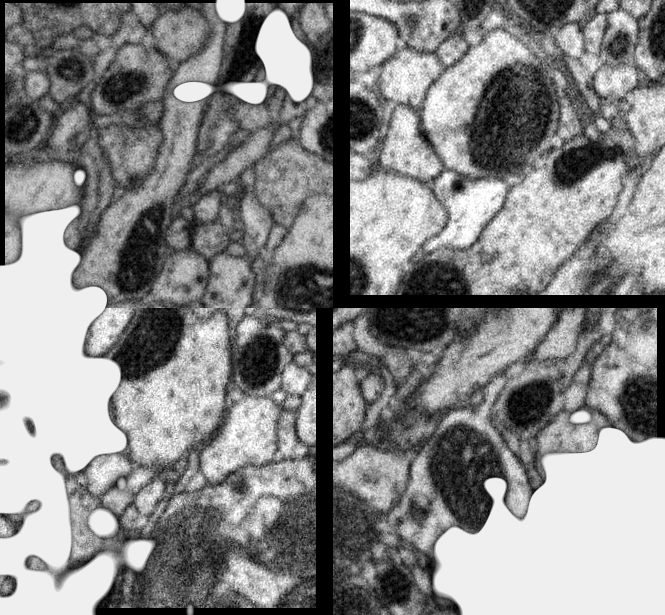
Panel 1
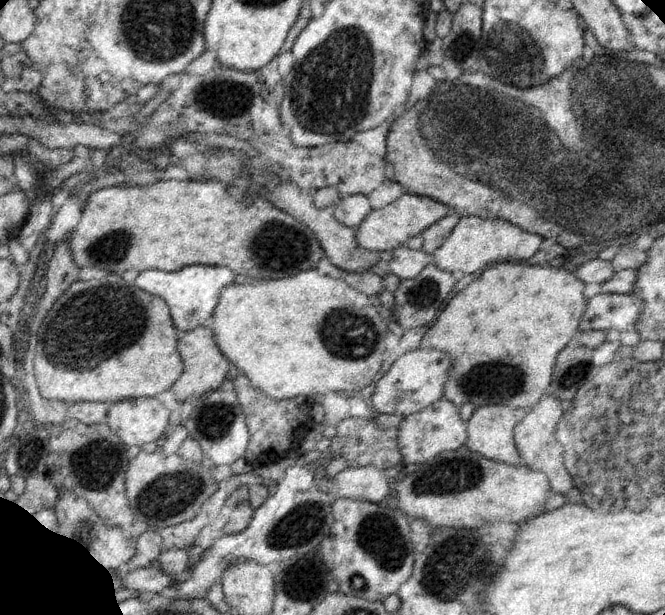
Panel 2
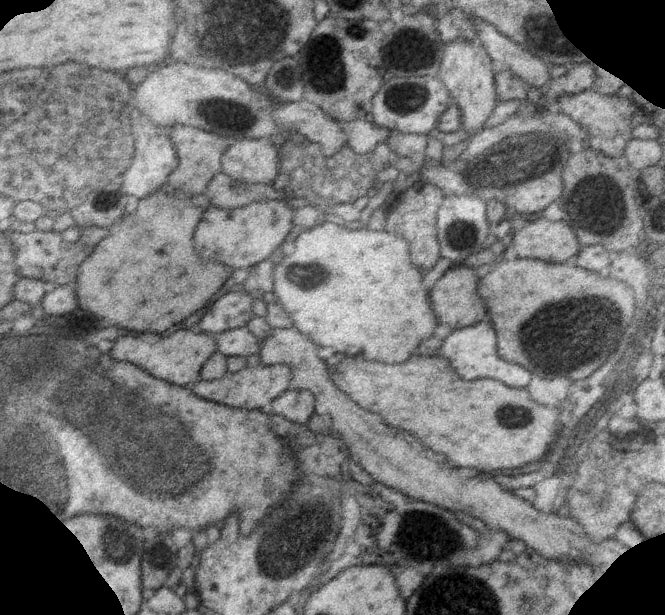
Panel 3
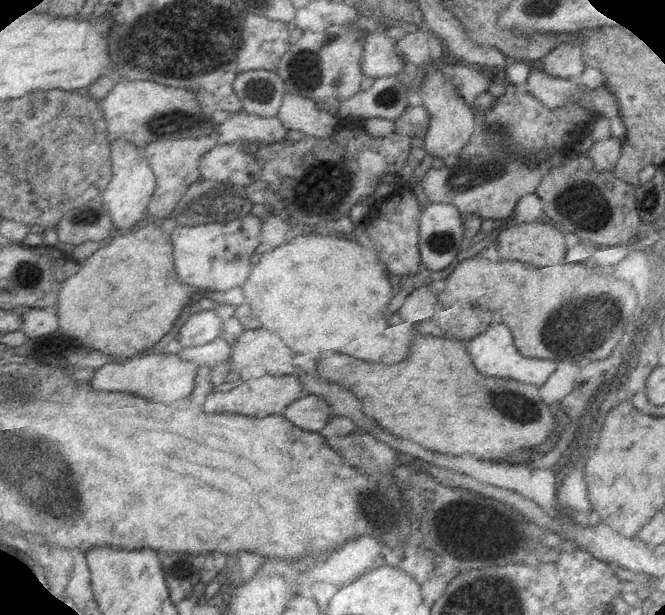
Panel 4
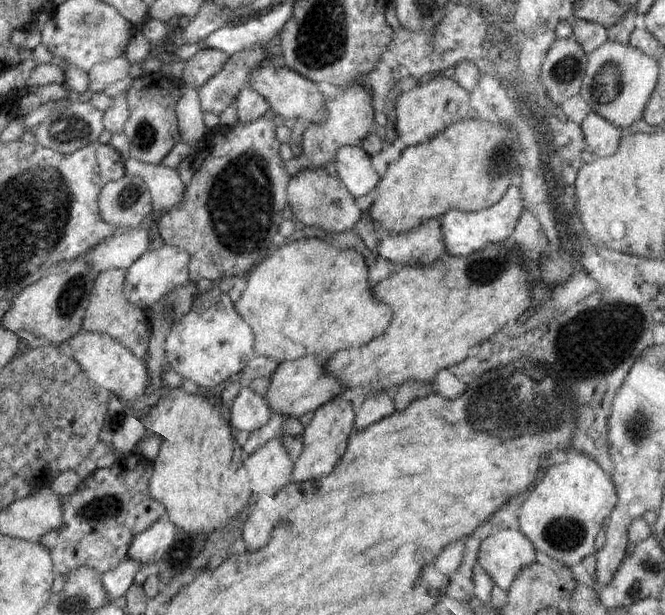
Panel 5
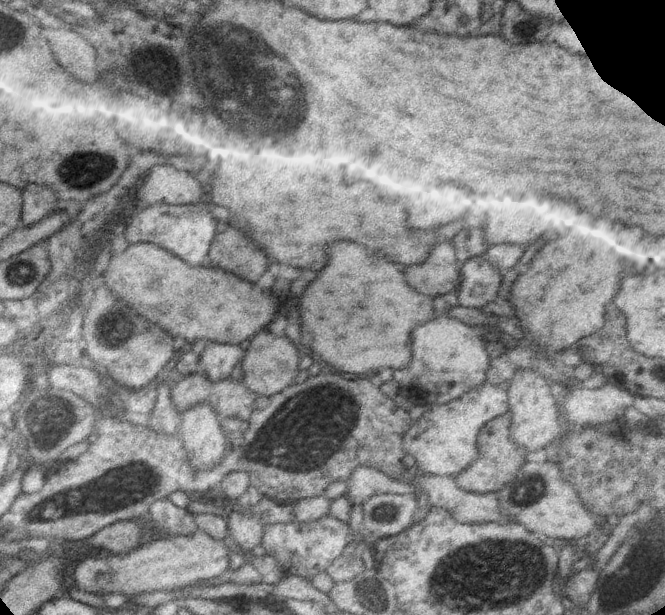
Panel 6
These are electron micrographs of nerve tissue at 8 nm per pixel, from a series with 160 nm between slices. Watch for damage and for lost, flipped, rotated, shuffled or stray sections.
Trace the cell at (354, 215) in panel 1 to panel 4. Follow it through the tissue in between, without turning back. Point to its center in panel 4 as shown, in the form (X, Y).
(322, 297)

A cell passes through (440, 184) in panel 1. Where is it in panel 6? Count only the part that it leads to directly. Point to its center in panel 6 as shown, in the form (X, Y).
(187, 231)

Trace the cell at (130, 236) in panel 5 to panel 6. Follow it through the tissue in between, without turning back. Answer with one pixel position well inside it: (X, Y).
(443, 490)

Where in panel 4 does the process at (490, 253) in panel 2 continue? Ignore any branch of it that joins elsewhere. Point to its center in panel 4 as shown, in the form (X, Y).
(163, 380)

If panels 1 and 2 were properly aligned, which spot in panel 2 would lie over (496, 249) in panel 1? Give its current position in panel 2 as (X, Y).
(193, 243)

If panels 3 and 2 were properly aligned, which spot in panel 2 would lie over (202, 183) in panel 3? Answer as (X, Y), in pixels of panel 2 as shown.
(482, 408)

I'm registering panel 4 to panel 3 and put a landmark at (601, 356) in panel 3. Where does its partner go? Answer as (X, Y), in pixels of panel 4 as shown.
(616, 339)

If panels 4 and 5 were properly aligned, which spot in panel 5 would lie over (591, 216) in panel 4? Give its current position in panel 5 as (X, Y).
(441, 38)

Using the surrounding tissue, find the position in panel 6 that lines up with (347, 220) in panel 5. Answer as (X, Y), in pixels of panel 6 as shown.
(261, 342)

